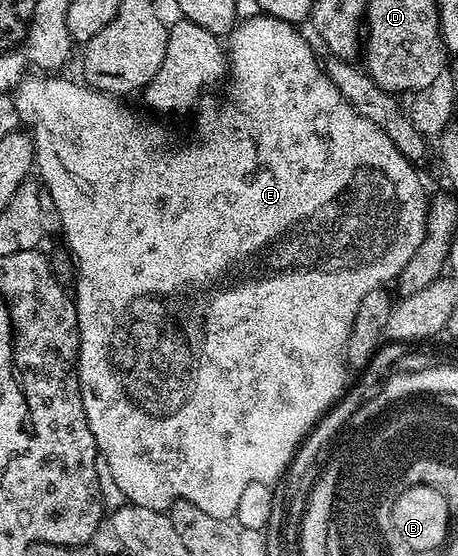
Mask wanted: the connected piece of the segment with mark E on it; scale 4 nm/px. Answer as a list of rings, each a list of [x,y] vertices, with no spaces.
[[[259,16],[259,17],[256,17],[256,18],[248,18],[248,19],[245,19],[245,20],[242,20],[242,21],[239,21],[239,22],[238,22],[238,23],[237,23],[237,25],[235,25],[235,27],[234,27],[234,29],[233,29],[233,31],[232,31],[232,33],[231,33],[231,34],[230,34],[230,35],[229,35],[229,38],[228,38],[228,41],[230,41],[230,46],[229,46],[229,42],[228,42],[228,62],[229,62],[229,65],[230,65],[230,66],[231,66],[231,67],[232,67],[232,78],[233,78],[233,74],[234,74],[234,83],[232,83],[232,84],[231,84],[231,86],[230,86],[230,95],[228,95],[228,96],[227,96],[227,98],[226,98],[226,99],[224,99],[224,100],[223,100],[223,102],[222,102],[222,103],[220,103],[220,104],[219,104],[219,106],[206,106],[206,107],[204,107],[204,106],[205,106],[205,105],[203,105],[203,106],[202,106],[202,107],[201,107],[201,109],[199,109],[199,110],[198,110],[198,111],[197,111],[197,114],[198,114],[198,113],[199,113],[199,114],[198,114],[198,135],[196,135],[196,136],[195,136],[195,138],[194,138],[194,142],[186,142],[186,143],[184,143],[184,144],[183,144],[183,146],[169,146],[169,144],[168,144],[168,143],[166,143],[166,130],[165,130],[165,128],[164,128],[164,127],[162,127],[162,126],[161,126],[161,124],[160,124],[160,123],[158,123],[158,122],[149,122],[149,120],[148,120],[148,119],[146,119],[146,118],[141,118],[141,116],[140,116],[140,115],[138,115],[138,114],[133,114],[133,112],[132,112],[132,111],[130,111],[130,110],[129,110],[129,108],[128,108],[128,107],[126,107],[126,106],[125,106],[125,104],[124,104],[124,103],[122,103],[122,102],[125,102],[125,101],[122,101],[122,100],[119,100],[119,99],[118,99],[118,98],[117,98],[117,97],[113,97],[113,99],[112,99],[112,101],[110,101],[110,142],[78,142],[78,150],[34,150],[34,164],[35,164],[35,167],[36,167],[36,174],[39,174],[39,176],[38,176],[38,175],[37,175],[37,177],[38,177],[38,178],[39,178],[39,179],[40,179],[40,182],[41,182],[41,185],[42,185],[42,186],[43,186],[43,187],[44,187],[44,189],[46,189],[46,191],[47,191],[47,192],[48,192],[48,193],[49,193],[49,194],[50,194],[50,195],[51,195],[51,196],[52,196],[52,204],[53,204],[53,205],[54,205],[54,213],[55,213],[55,215],[56,215],[56,218],[57,218],[57,221],[59,221],[59,220],[60,220],[60,221],[62,221],[62,230],[63,230],[63,232],[64,232],[64,233],[66,233],[66,242],[67,242],[67,244],[68,244],[68,245],[70,245],[70,250],[71,250],[71,252],[72,252],[72,253],[74,253],[74,262],[75,262],[75,264],[76,264],[76,265],[78,265],[78,294],[77,294],[77,290],[76,290],[76,297],[75,297],[75,298],[74,298],[74,307],[76,307],[76,308],[77,308],[77,309],[78,309],[78,387],[79,387],[79,388],[80,388],[80,392],[81,392],[81,393],[82,393],[82,403],[83,403],[83,404],[84,404],[84,412],[85,412],[85,413],[86,413],[86,419],[87,419],[87,420],[88,420],[88,428],[92,428],[92,436],[93,436],[93,437],[94,437],[94,439],[95,439],[95,440],[96,440],[96,444],[97,444],[97,445],[98,445],[98,453],[99,453],[99,455],[101,455],[101,457],[104,457],[104,458],[106,458],[106,459],[107,459],[107,460],[108,460],[108,468],[109,468],[109,469],[110,469],[110,470],[111,470],[111,472],[112,472],[112,480],[116,480],[116,488],[120,488],[120,492],[121,492],[121,493],[122,493],[122,497],[123,497],[123,499],[125,499],[125,501],[126,501],[126,502],[127,502],[127,503],[129,503],[129,505],[131,505],[131,506],[139,506],[139,507],[140,507],[140,508],[152,508],[152,509],[153,509],[153,510],[160,510],[160,511],[163,511],[163,512],[166,512],[166,511],[169,511],[169,508],[170,508],[170,505],[172,505],[172,504],[173,504],[173,503],[174,503],[174,502],[179,502],[179,501],[180,501],[180,499],[182,499],[182,498],[183,498],[183,499],[184,499],[184,500],[188,500],[188,501],[189,501],[189,502],[191,502],[191,503],[192,503],[192,504],[196,504],[196,508],[201,508],[201,509],[202,509],[202,510],[203,510],[203,511],[204,511],[204,512],[208,512],[208,516],[216,516],[216,517],[217,517],[217,518],[225,518],[225,519],[227,519],[227,520],[230,520],[230,519],[233,519],[233,518],[234,518],[234,517],[235,517],[235,515],[237,515],[237,512],[238,512],[238,505],[239,505],[239,504],[240,504],[240,496],[244,496],[244,488],[248,488],[248,484],[264,484],[264,485],[265,485],[265,486],[270,486],[270,485],[271,485],[271,484],[274,484],[274,481],[276,481],[276,480],[277,480],[277,478],[278,478],[278,477],[279,477],[279,478],[278,478],[278,480],[279,480],[279,479],[281,479],[281,478],[282,478],[282,477],[283,477],[283,475],[285,475],[285,474],[286,474],[286,473],[287,473],[287,470],[288,470],[288,469],[289,469],[289,467],[290,467],[290,464],[291,464],[291,462],[292,462],[292,461],[293,461],[293,459],[294,459],[294,455],[295,455],[295,451],[296,451],[296,450],[298,450],[298,448],[299,448],[299,447],[300,447],[300,446],[301,446],[301,445],[302,445],[302,443],[303,443],[303,441],[304,441],[304,439],[305,439],[305,438],[306,438],[306,437],[307,437],[307,435],[308,435],[308,434],[310,434],[310,432],[311,432],[311,431],[312,431],[312,430],[313,430],[313,428],[314,428],[314,427],[315,427],[315,426],[316,426],[316,425],[318,425],[318,423],[319,423],[319,422],[320,422],[320,421],[321,421],[321,420],[322,420],[322,419],[323,419],[323,417],[324,417],[324,415],[325,415],[325,414],[326,414],[326,413],[327,413],[327,411],[329,411],[329,410],[330,410],[330,409],[331,409],[331,407],[333,407],[333,406],[334,406],[334,405],[335,405],[335,403],[337,403],[337,402],[338,402],[338,401],[339,401],[339,399],[341,399],[341,398],[342,398],[342,397],[343,397],[343,394],[344,394],[344,391],[345,391],[345,390],[346,390],[346,389],[347,389],[347,386],[348,386],[348,383],[347,383],[347,384],[346,384],[346,372],[347,372],[347,373],[348,373],[348,365],[347,365],[347,362],[346,362],[346,345],[347,345],[347,344],[348,344],[348,338],[349,338],[349,330],[350,330],[350,329],[351,329],[351,328],[352,328],[352,322],[353,322],[353,317],[354,317],[354,316],[356,316],[356,312],[357,312],[357,309],[358,309],[358,308],[359,308],[359,307],[360,307],[360,300],[363,300],[363,298],[364,298],[364,296],[367,296],[367,295],[368,295],[368,292],[372,292],[372,290],[373,290],[373,289],[376,289],[376,288],[378,288],[378,287],[385,287],[385,286],[386,286],[386,285],[387,285],[387,284],[388,284],[388,283],[386,283],[386,282],[390,282],[390,283],[393,283],[393,282],[394,282],[394,281],[395,281],[395,279],[397,279],[397,277],[398,277],[398,274],[399,274],[399,272],[401,272],[401,271],[402,271],[402,269],[403,269],[403,268],[404,268],[404,264],[408,264],[408,260],[412,260],[412,256],[413,256],[413,254],[414,254],[414,253],[416,253],[416,248],[420,248],[420,240],[424,240],[424,236],[425,236],[425,235],[426,235],[426,208],[427,208],[427,205],[428,205],[428,193],[427,193],[427,194],[426,194],[426,190],[425,190],[425,188],[424,188],[424,187],[422,187],[422,182],[421,182],[421,180],[420,180],[420,179],[418,179],[418,174],[417,174],[417,172],[416,172],[416,171],[414,171],[414,170],[417,170],[417,169],[416,169],[416,166],[415,166],[415,163],[413,163],[413,162],[409,162],[409,161],[408,161],[408,160],[407,160],[407,158],[406,158],[406,157],[405,157],[405,156],[403,156],[403,155],[402,155],[402,154],[401,154],[401,153],[400,153],[400,152],[399,152],[399,150],[398,150],[398,149],[397,149],[397,148],[396,148],[396,144],[392,144],[392,140],[388,140],[388,136],[387,136],[387,135],[386,135],[386,133],[385,133],[385,132],[384,132],[384,131],[383,131],[383,130],[381,130],[381,129],[380,129],[380,128],[376,128],[376,124],[372,124],[372,120],[368,120],[368,119],[367,119],[367,118],[365,118],[365,117],[364,117],[364,116],[360,116],[360,115],[359,115],[359,114],[358,114],[358,113],[357,113],[357,112],[356,112],[356,108],[352,108],[352,104],[348,104],[348,100],[344,100],[344,96],[340,96],[340,88],[336,88],[336,84],[332,84],[332,80],[331,80],[331,79],[330,79],[330,78],[329,78],[329,77],[328,77],[328,76],[327,76],[327,75],[326,75],[326,72],[325,72],[325,69],[324,69],[324,66],[323,66],[323,63],[322,63],[322,62],[321,62],[321,61],[320,61],[320,62],[319,62],[319,63],[318,63],[318,58],[317,58],[317,56],[316,56],[316,55],[314,55],[314,50],[313,50],[313,48],[312,48],[312,47],[310,47],[310,46],[309,46],[309,44],[308,44],[308,43],[306,43],[306,38],[305,38],[305,36],[304,36],[304,35],[302,35],[302,34],[301,34],[301,32],[300,32],[300,31],[298,31],[298,30],[301,30],[301,29],[299,29],[299,27],[298,27],[298,26],[297,26],[297,25],[295,25],[295,23],[293,23],[293,22],[285,22],[285,21],[284,21],[284,20],[280,20],[280,19],[279,19],[279,18],[271,18],[271,17],[269,17],[269,16]]]

